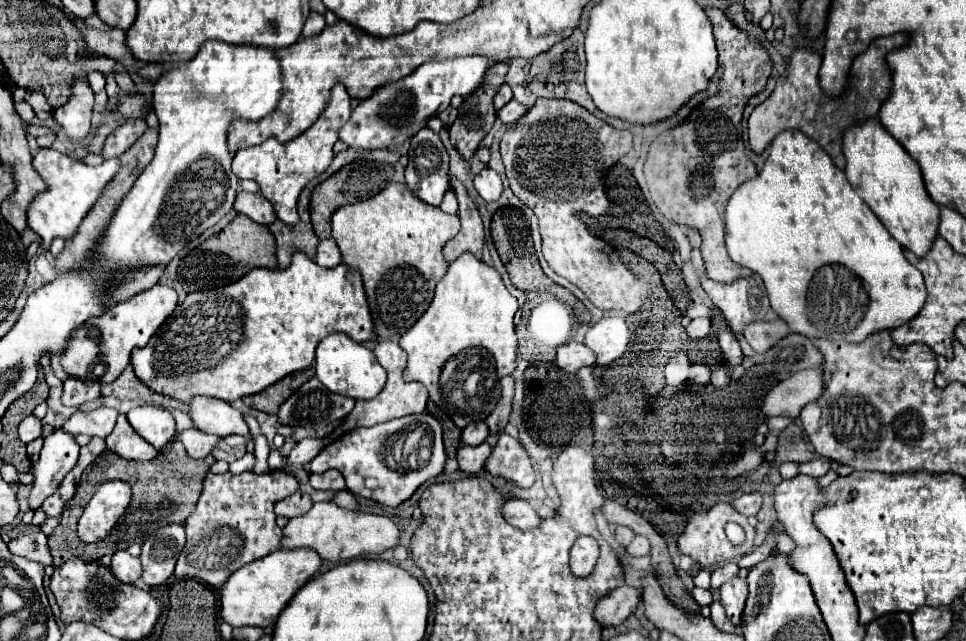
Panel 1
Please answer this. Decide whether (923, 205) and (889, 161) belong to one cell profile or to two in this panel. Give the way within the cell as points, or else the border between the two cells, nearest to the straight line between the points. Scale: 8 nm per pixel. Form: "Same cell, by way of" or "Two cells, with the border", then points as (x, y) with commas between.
Same cell, by way of (903, 188)

